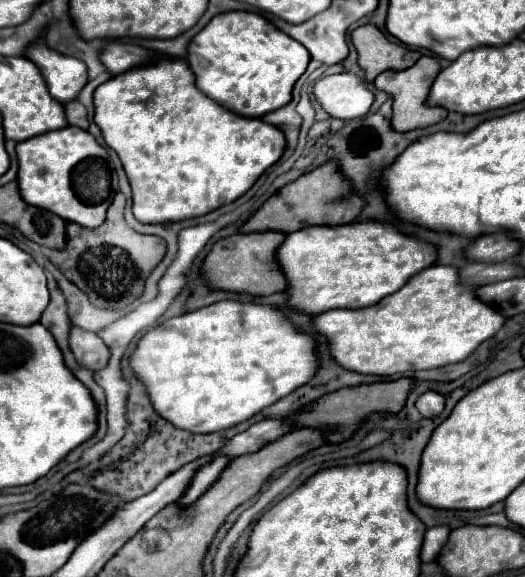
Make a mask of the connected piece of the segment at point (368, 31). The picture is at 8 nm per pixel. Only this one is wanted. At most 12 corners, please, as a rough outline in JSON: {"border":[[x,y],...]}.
{"border":[[375,25],[351,41],[373,81],[389,65],[413,65],[421,53],[391,43]]}

